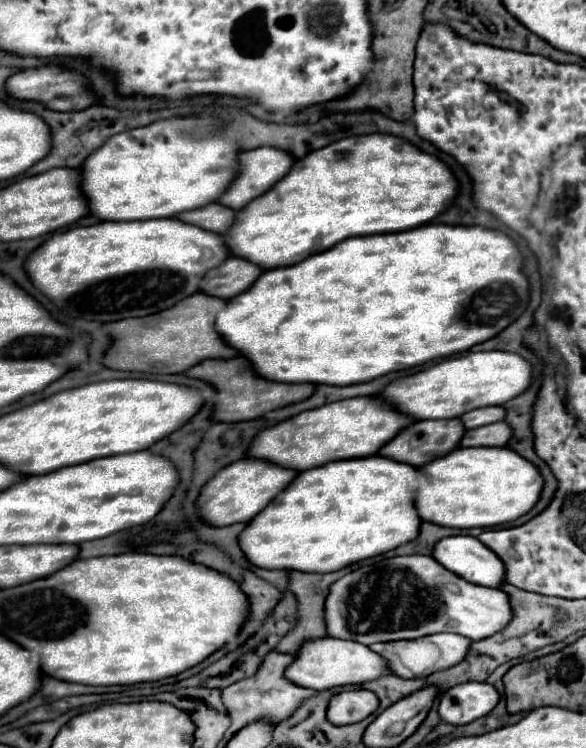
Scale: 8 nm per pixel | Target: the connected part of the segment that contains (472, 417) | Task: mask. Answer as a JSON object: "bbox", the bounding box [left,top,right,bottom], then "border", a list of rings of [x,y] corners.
{"bbox":[461,406,505,428],"border":[[[487,406],[487,408],[479,408],[473,412],[467,412],[461,422],[465,424],[465,428],[479,428],[491,422],[499,422],[505,418],[505,408],[503,406]]]}

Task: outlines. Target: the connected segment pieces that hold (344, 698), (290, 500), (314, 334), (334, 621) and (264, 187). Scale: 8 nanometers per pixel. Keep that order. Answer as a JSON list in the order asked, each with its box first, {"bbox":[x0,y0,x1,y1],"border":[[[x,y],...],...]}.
[{"bbox":[327,690,379,724],"border":[[[349,690],[335,694],[327,708],[327,720],[331,724],[355,724],[373,714],[379,706],[379,698],[369,690]]]},{"bbox":[239,454,421,572],"border":[[[381,454],[337,460],[299,472],[299,478],[247,524],[239,536],[241,548],[249,562],[261,568],[337,572],[353,562],[395,550],[419,536],[421,518],[413,502],[415,484],[415,466]]]},{"bbox":[217,224,529,386],"border":[[[425,224],[413,230],[393,232],[393,234],[373,234],[373,236],[357,236],[347,238],[325,250],[321,254],[309,256],[307,260],[285,266],[265,270],[263,278],[251,286],[251,290],[235,296],[229,300],[229,306],[217,314],[217,330],[225,338],[225,342],[237,350],[241,350],[263,374],[275,382],[311,382],[311,384],[333,384],[333,386],[349,386],[359,382],[371,382],[379,376],[409,370],[415,366],[423,366],[427,362],[449,358],[459,352],[467,352],[471,346],[481,344],[501,330],[511,326],[527,308],[529,304],[529,280],[523,274],[523,258],[519,252],[517,242],[513,242],[507,234],[499,230],[489,230],[483,226],[449,226],[449,224]]]},{"bbox":[327,556,513,646],"border":[[[395,556],[379,560],[371,566],[361,566],[341,580],[331,584],[327,606],[327,628],[329,636],[361,642],[365,646],[375,642],[391,642],[391,640],[415,640],[437,632],[455,632],[467,636],[471,640],[489,638],[503,628],[509,626],[513,618],[509,596],[499,588],[485,588],[471,582],[465,582],[461,576],[443,568],[433,556]]]},{"bbox":[223,148,295,208],"border":[[[255,148],[239,156],[239,178],[231,184],[231,190],[223,194],[223,206],[245,208],[251,200],[263,196],[273,188],[287,170],[291,170],[295,158],[279,148]]]}]

